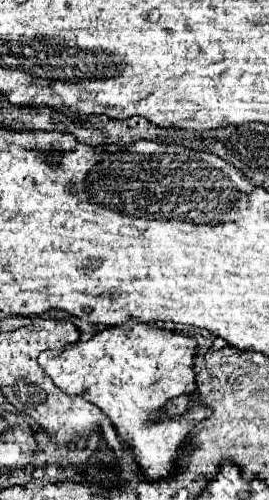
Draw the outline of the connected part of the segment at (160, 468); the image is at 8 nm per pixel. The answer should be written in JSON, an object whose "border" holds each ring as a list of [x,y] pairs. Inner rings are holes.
{"border":[[[128,319],[126,325],[104,329],[86,343],[44,351],[38,363],[64,393],[80,395],[102,409],[138,463],[140,473],[148,481],[162,481],[176,473],[178,455],[188,451],[186,441],[190,439],[192,427],[212,415],[212,411],[198,401],[182,415],[168,417],[162,413],[172,399],[196,391],[194,357],[196,341],[192,337]]]}

